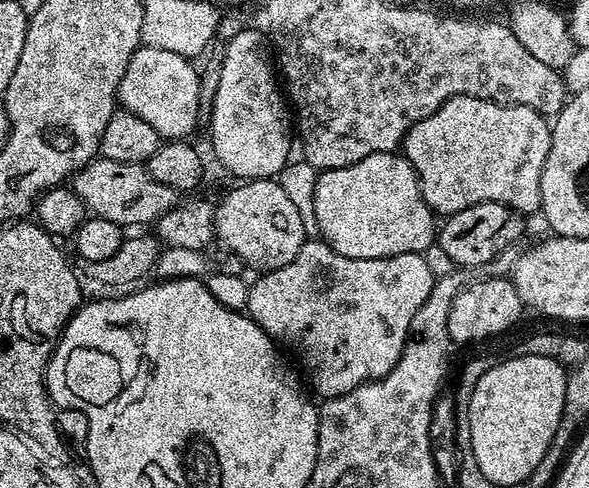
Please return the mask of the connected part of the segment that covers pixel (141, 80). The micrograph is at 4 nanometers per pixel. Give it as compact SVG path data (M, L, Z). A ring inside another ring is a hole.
M143 44L132 56L124 80L120 80L117 101L121 109L152 124L159 139L182 140L197 127L200 82L199 67L191 59Z

